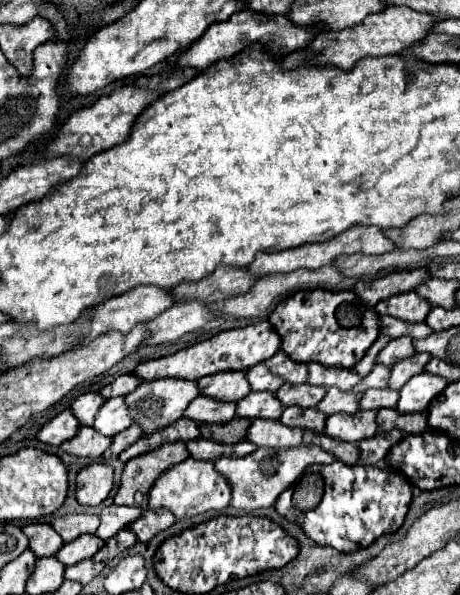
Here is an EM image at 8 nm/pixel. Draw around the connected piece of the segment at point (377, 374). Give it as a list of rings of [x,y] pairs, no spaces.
[[[376,364],[372,368],[372,372],[366,378],[362,378],[362,382],[358,382],[358,386],[354,386],[354,392],[366,392],[370,388],[386,388],[388,378],[390,378],[390,368]]]

